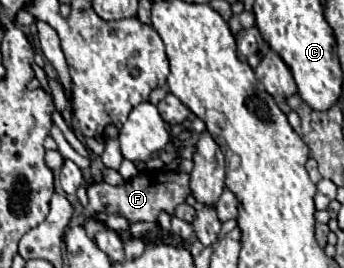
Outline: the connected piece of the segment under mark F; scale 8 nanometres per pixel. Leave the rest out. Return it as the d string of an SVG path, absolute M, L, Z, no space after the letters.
M162 171L162 173L138 173L132 179L126 179L122 185L108 185L104 181L92 183L88 187L88 207L86 215L90 215L94 221L98 213L108 213L108 215L120 215L128 223L138 223L138 221L150 221L158 223L160 211L166 211L170 217L174 217L174 209L186 201L190 195L190 175L188 173L178 173L178 171Z

